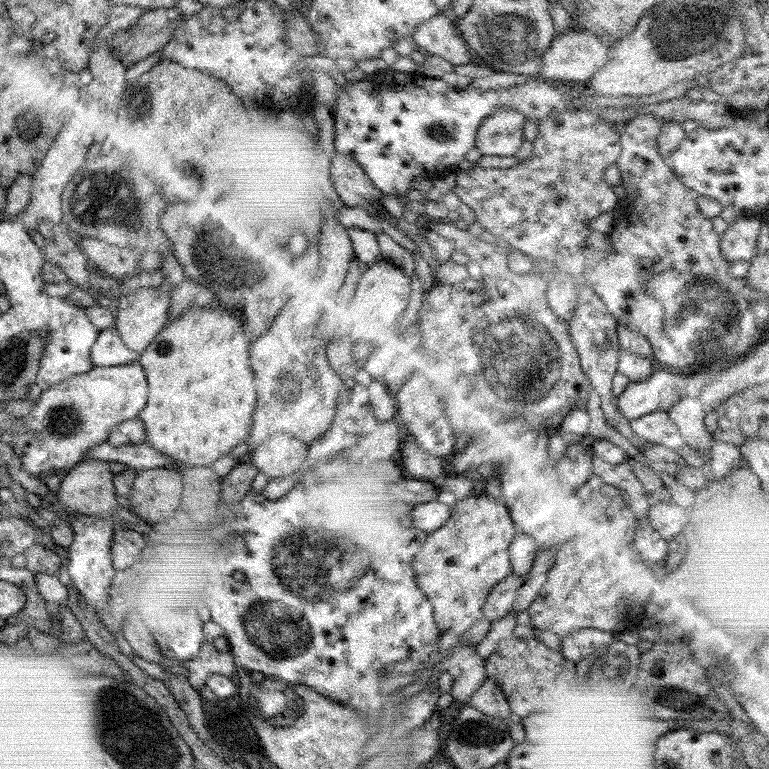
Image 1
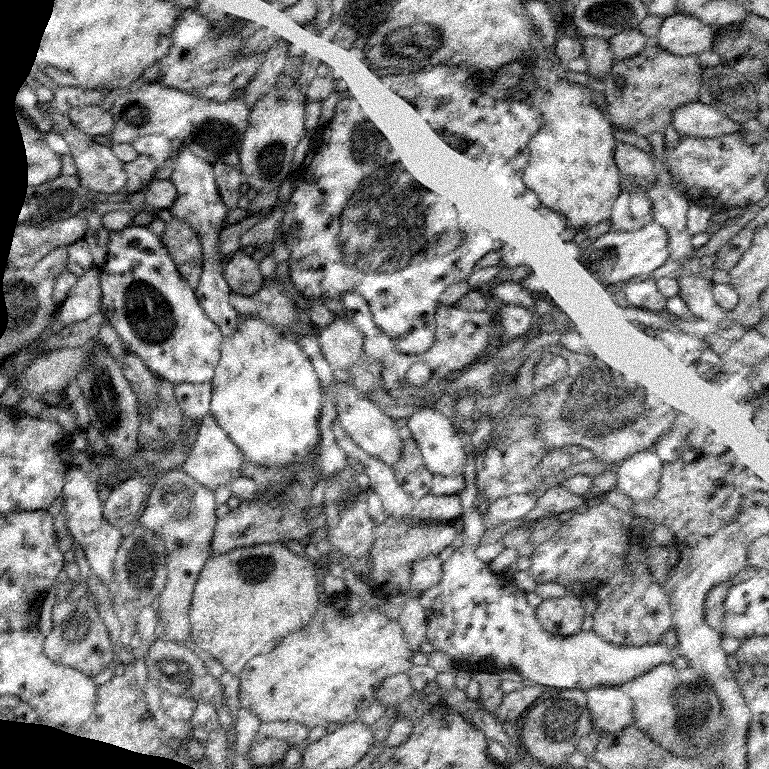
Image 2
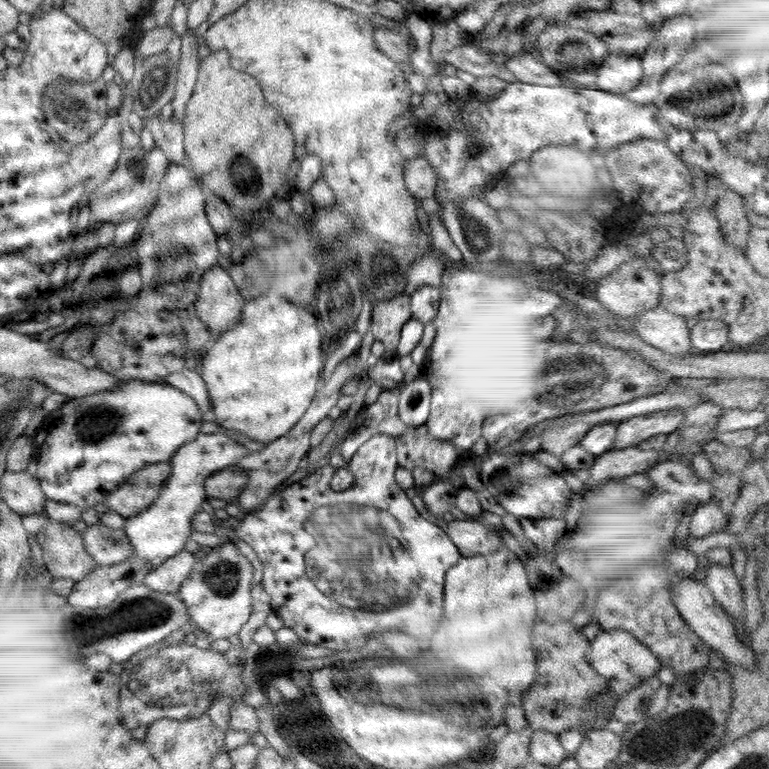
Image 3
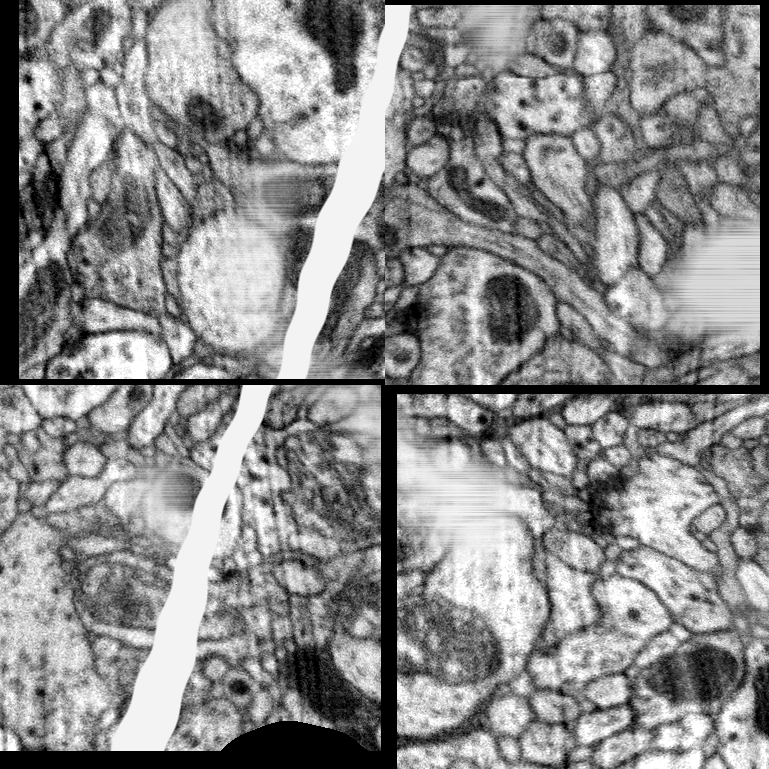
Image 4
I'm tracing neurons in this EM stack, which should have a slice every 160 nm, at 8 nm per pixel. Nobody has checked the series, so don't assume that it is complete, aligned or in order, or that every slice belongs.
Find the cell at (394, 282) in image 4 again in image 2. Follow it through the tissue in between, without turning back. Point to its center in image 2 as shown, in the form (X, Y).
(416, 479)

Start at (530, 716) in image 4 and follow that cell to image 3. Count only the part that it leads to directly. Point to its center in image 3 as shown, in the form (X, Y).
(512, 751)

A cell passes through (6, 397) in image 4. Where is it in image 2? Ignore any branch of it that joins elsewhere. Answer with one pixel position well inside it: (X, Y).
(20, 245)

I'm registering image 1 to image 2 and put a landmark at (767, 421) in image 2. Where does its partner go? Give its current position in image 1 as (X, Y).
(665, 326)

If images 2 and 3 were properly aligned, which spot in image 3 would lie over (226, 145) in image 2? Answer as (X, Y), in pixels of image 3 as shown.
(168, 599)

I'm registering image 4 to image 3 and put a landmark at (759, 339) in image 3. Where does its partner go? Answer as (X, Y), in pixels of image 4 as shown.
(732, 338)

